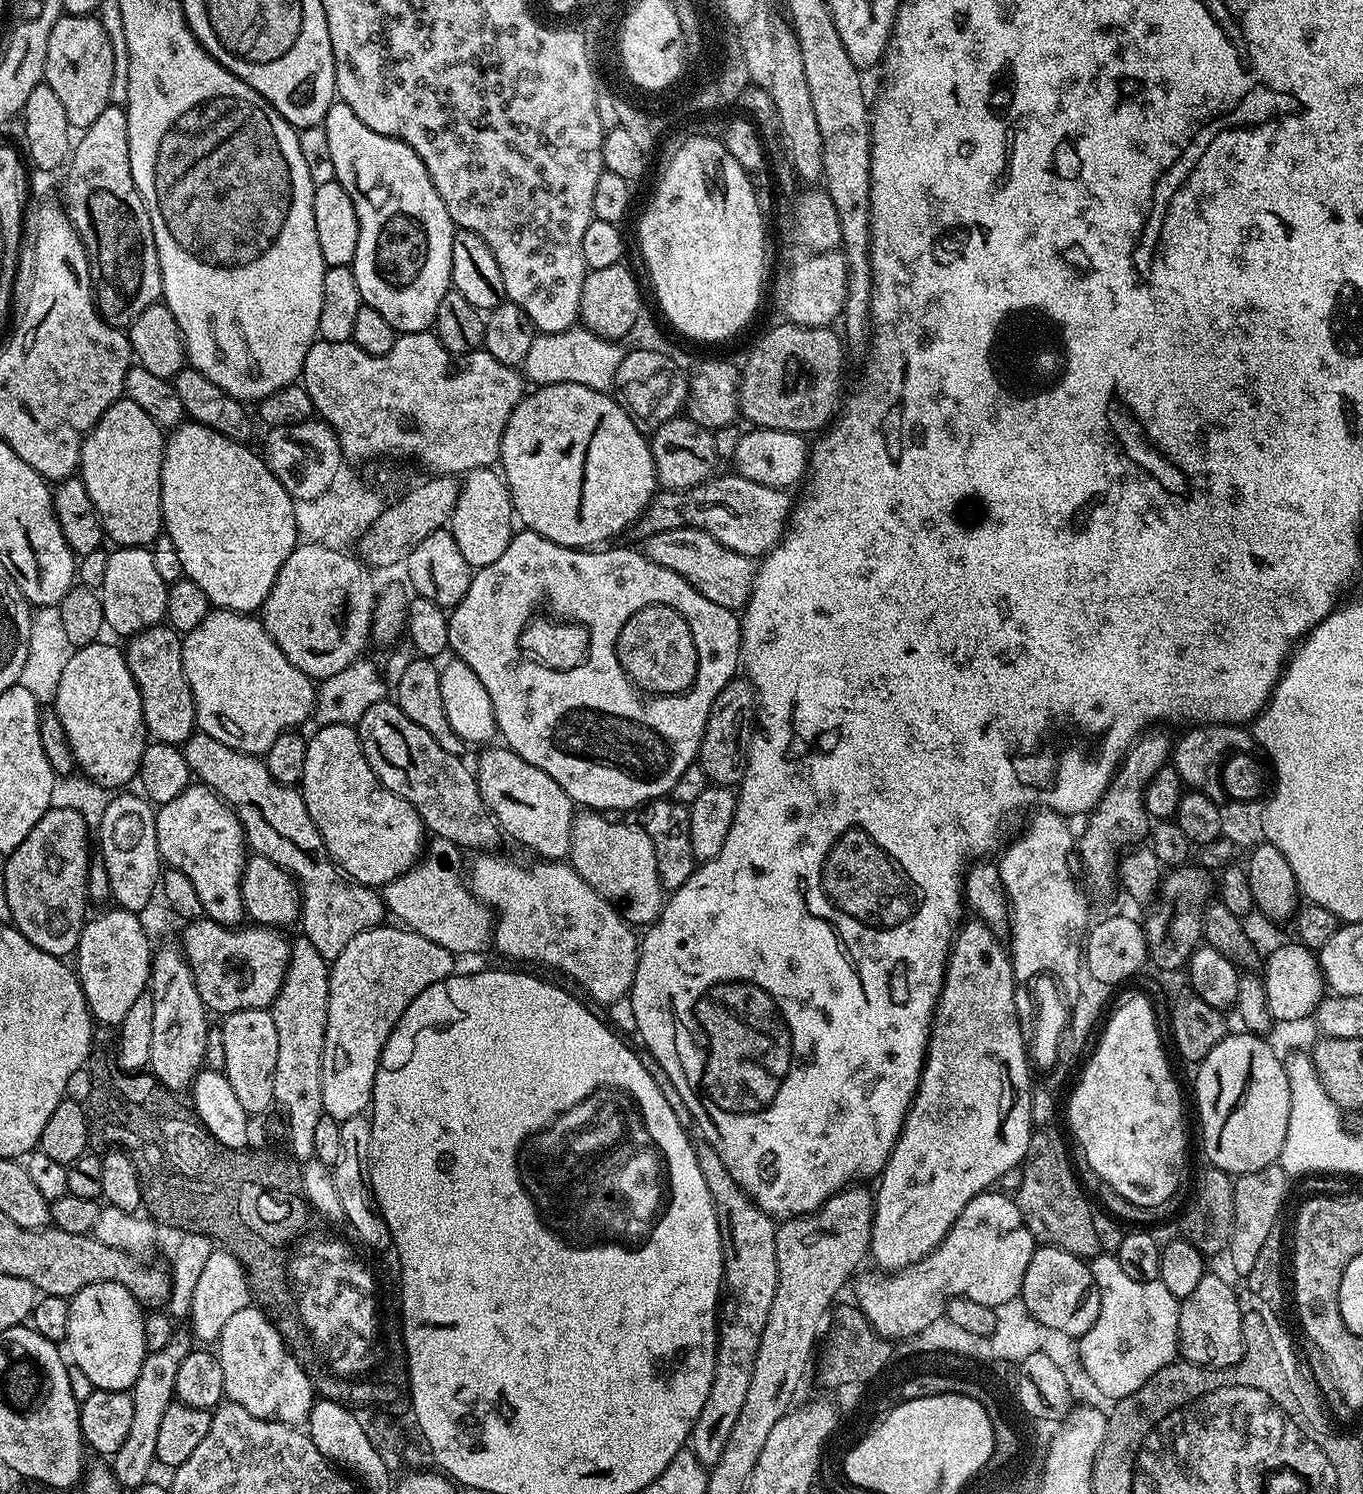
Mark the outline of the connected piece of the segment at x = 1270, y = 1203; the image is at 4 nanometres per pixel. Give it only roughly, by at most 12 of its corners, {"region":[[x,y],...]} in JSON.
{"region":[[1279,1163],[1235,1177],[1226,1256],[1240,1278],[1285,1211]]}

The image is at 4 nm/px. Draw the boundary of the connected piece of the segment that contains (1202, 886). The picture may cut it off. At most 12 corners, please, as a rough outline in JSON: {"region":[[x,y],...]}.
{"region":[[1200,866],[1163,877],[1143,921],[1148,960],[1183,969],[1202,944],[1214,884]]}

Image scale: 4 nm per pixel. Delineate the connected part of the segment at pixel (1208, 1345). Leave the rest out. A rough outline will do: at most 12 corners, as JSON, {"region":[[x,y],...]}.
{"region":[[1205,1274],[1183,1297],[1178,1352],[1230,1368],[1244,1357],[1236,1292]]}

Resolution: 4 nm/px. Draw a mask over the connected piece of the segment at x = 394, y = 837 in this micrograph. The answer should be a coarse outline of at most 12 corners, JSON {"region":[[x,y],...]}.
{"region":[[357,729],[307,737],[299,787],[357,884],[413,868],[426,829]]}

